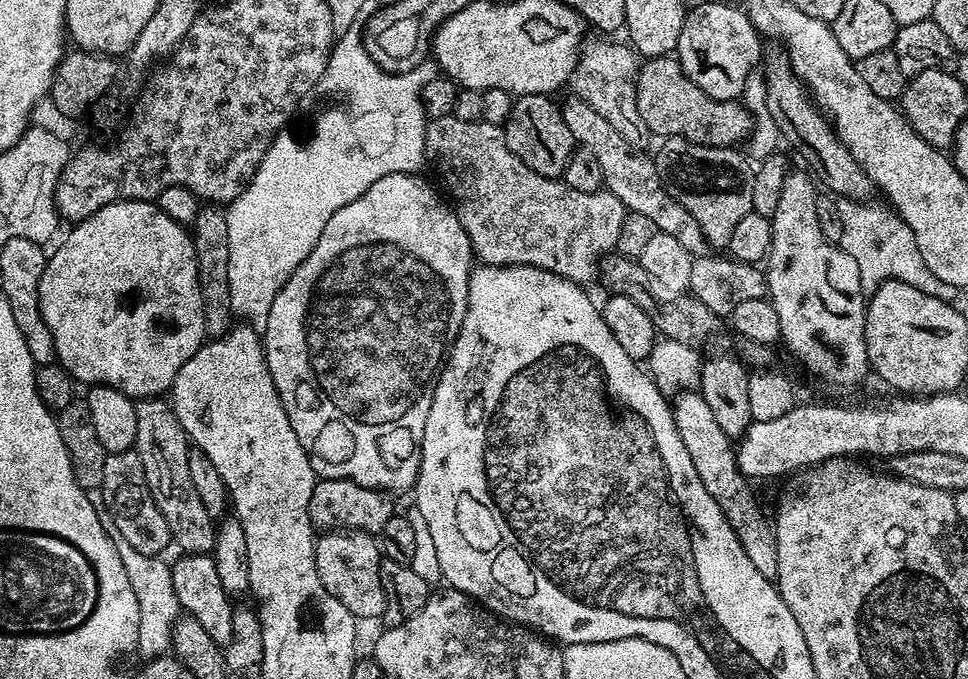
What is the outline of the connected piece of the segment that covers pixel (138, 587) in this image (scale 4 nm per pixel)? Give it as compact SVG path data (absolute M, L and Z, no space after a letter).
M97 507L98 522L102 522L102 530L106 530L106 538L114 542L114 550L118 550L118 558L122 558L122 566L126 566L126 578L130 578L130 586L134 586L134 598L138 598L138 646L137 653L145 661L163 656L172 646L172 625L181 613L180 599L174 594L174 578L172 564L160 556L142 554L134 550L126 537L114 526L114 518L110 518L110 510Z

